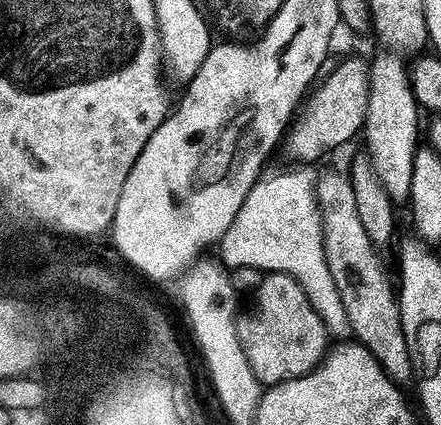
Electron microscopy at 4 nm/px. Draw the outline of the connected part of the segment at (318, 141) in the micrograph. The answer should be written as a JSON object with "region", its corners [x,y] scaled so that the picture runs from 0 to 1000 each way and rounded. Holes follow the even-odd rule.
{"region":[[[785,134],[764,146],[748,176],[732,179],[710,219],[683,249],[680,268],[655,301],[644,351],[667,384],[712,384],[719,369],[785,341],[823,311],[834,261],[839,155],[832,136]],[[685,266],[685,271],[683,271]]]}

